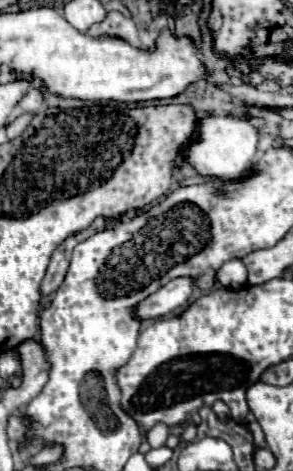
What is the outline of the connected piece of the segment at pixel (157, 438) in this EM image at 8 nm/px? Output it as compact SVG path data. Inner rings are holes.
M155 424L155 426L147 432L147 442L149 442L153 448L157 448L157 446L163 446L163 444L165 444L167 436L169 436L169 428L167 428L165 424Z

